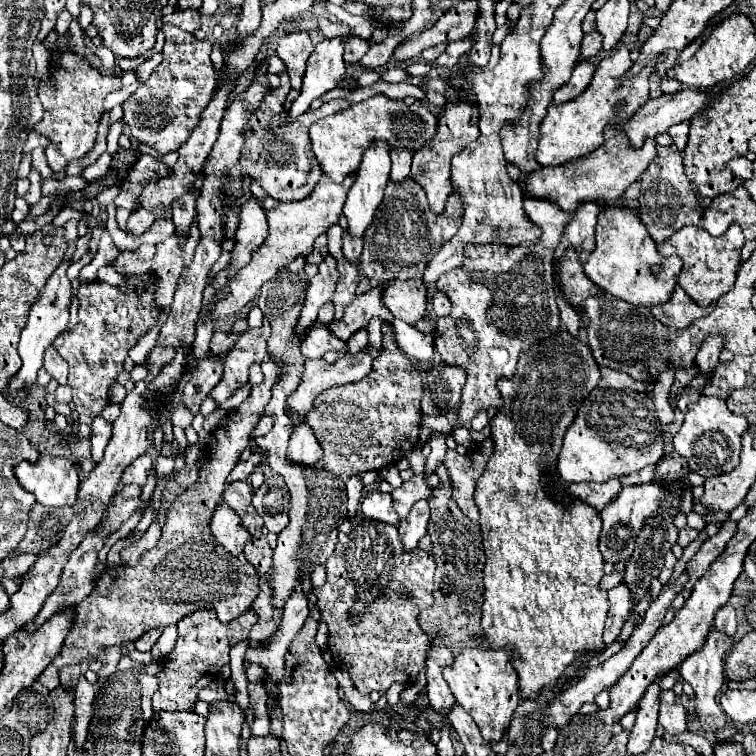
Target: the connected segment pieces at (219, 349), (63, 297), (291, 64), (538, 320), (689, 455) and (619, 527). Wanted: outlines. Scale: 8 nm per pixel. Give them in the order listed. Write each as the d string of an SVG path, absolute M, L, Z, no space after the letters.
M216 332L216 334L212 336L212 342L210 342L210 352L212 352L212 354L226 354L226 352L234 346L236 340L238 340L238 336L232 338L232 334L228 336L228 334L224 334L224 332Z
M64 260L56 270L54 274L46 280L44 288L40 290L40 296L38 300L32 304L30 308L30 316L28 316L28 324L26 328L22 330L22 338L20 338L20 356L22 356L22 368L20 372L10 380L10 392L18 394L20 390L24 390L26 386L34 384L36 382L36 372L38 368L42 368L42 356L44 356L44 350L48 346L52 346L54 338L66 330L68 326L68 318L70 318L70 304L72 304L72 284L66 276L66 270L68 266L72 264L72 260Z
M290 32L278 40L276 54L286 66L286 74L290 76L292 90L300 90L300 82L304 76L304 66L308 56L312 54L314 46L310 42L310 36L306 32Z
M524 194L524 212L528 220L542 230L536 244L524 242L518 246L506 246L492 242L466 248L466 266L444 274L436 282L438 290L452 302L450 314L436 322L436 350L446 364L456 364L466 372L462 406L456 418L458 422L470 422L480 408L502 406L496 382L502 376L510 378L520 352L528 350L536 338L552 334L560 324L552 260L572 214L564 212L554 202L530 198L528 194Z
M700 396L700 400L692 404L684 414L684 424L680 432L674 436L672 444L674 444L674 450L682 458L686 458L690 472L696 472L704 478L712 478L712 476L730 472L738 466L738 454L742 448L740 440L746 430L748 430L746 418L732 414L722 398Z
M654 480L644 486L624 486L620 498L616 498L612 506L606 506L600 512L604 522L602 534L600 534L600 552L604 556L604 562L616 564L632 556L634 540L636 540L636 534L640 532L640 526L644 526L644 518L648 514L656 514L656 506L662 498L666 498L664 486L660 486L660 482L654 482Z

